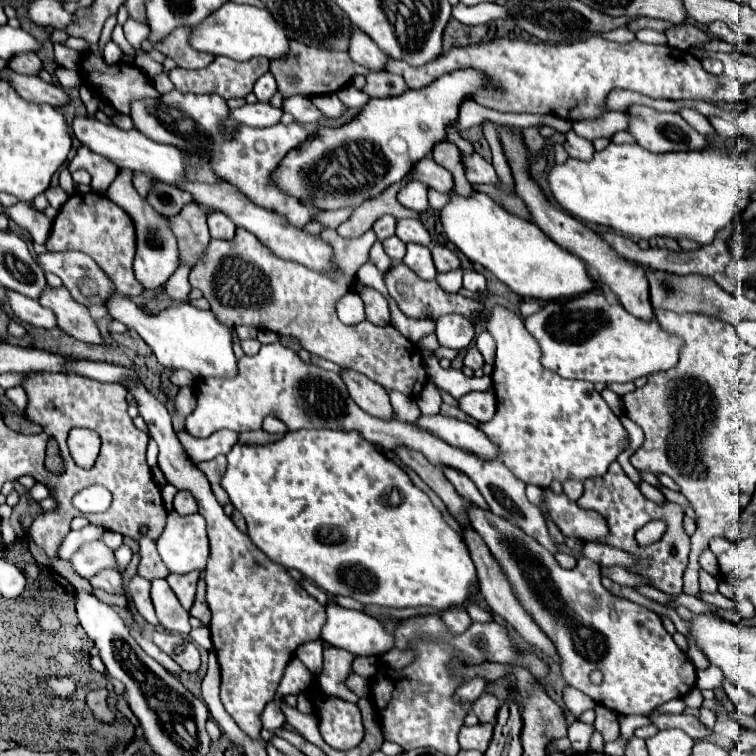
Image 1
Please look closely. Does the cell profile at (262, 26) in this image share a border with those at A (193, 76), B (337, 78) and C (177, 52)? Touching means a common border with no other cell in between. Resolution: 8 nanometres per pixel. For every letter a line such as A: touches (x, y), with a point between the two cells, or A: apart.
A: touches (242, 61)
B: touches (286, 57)
C: touches (198, 49)

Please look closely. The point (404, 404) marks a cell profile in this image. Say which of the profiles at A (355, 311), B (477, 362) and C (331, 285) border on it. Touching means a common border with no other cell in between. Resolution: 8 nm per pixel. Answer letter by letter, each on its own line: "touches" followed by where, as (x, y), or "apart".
A: apart
B: apart
C: touches (402, 393)

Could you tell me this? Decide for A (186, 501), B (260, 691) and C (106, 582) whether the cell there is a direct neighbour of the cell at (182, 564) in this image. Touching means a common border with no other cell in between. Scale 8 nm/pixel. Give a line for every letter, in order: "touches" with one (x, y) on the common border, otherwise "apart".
A: touches (184, 515)
B: touches (207, 537)
C: apart

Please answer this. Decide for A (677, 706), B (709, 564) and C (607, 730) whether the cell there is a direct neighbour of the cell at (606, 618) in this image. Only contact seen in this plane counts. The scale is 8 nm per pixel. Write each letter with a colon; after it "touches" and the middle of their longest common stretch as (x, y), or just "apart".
A: touches (667, 701)
B: apart
C: touches (608, 708)

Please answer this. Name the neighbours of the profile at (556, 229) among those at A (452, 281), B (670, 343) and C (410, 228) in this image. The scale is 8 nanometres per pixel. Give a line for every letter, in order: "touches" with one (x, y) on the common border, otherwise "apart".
A: apart
B: touches (634, 315)
C: apart

